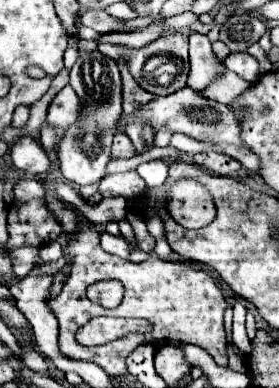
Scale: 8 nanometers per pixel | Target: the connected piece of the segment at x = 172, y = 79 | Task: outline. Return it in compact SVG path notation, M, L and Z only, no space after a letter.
M177 32L169 36L161 36L155 42L135 50L127 46L115 46L115 44L99 44L99 52L113 58L113 60L123 60L129 66L131 76L135 82L155 94L155 96L169 96L181 88L187 86L187 76L189 76L189 54L187 54L187 36Z

